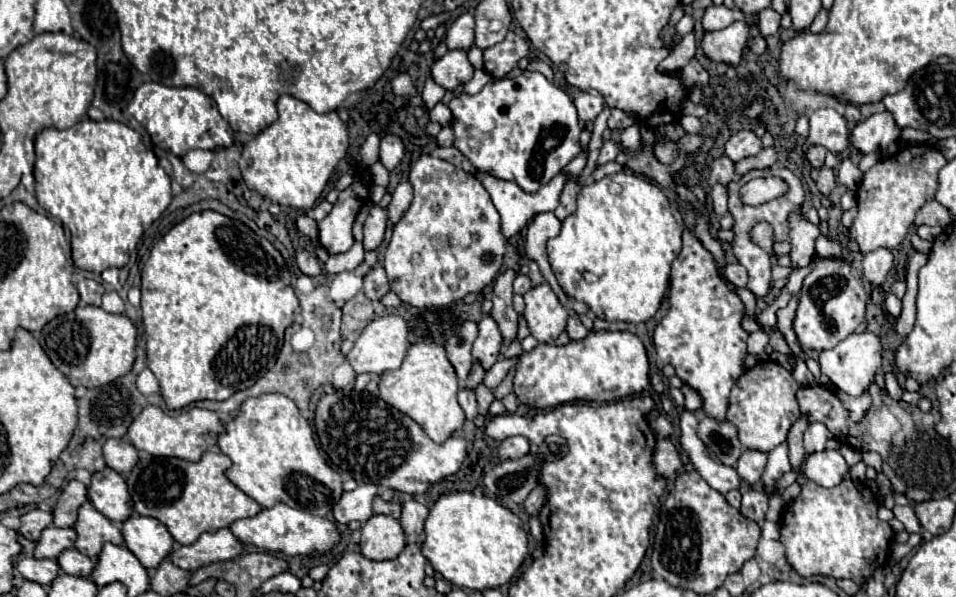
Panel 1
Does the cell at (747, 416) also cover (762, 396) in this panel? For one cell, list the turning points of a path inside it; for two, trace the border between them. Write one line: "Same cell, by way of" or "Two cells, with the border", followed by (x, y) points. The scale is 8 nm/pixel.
Same cell, by way of (752, 408)

